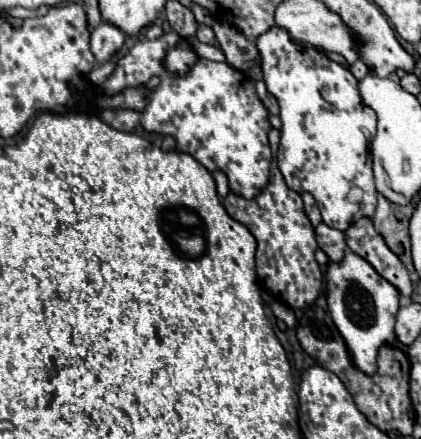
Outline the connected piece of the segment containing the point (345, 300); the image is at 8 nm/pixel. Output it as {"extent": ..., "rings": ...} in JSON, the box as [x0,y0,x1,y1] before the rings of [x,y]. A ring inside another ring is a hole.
{"extent":[325,252,399,374],"rings":[[[347,252],[341,262],[327,264],[325,282],[329,314],[347,342],[351,358],[355,358],[355,366],[359,366],[359,370],[363,370],[365,374],[373,374],[381,344],[397,342],[395,316],[399,310],[399,290],[385,278],[379,278],[379,274],[371,270],[371,264],[367,260],[351,252]]]}

